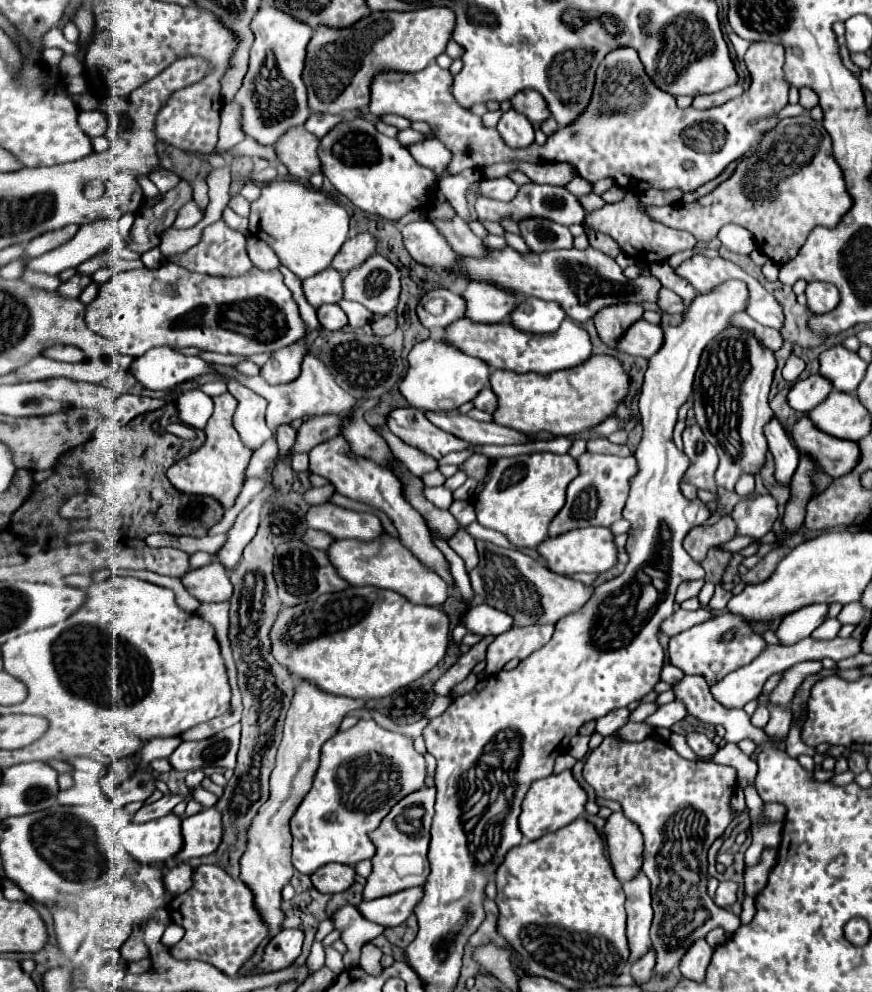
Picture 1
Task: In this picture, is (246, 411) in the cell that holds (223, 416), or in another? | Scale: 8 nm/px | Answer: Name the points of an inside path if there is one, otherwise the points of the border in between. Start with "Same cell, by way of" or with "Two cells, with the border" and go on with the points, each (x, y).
Two cells, with the border (228, 391), (238, 400), (238, 406), (234, 415), (235, 428), (241, 440), (254, 451)

